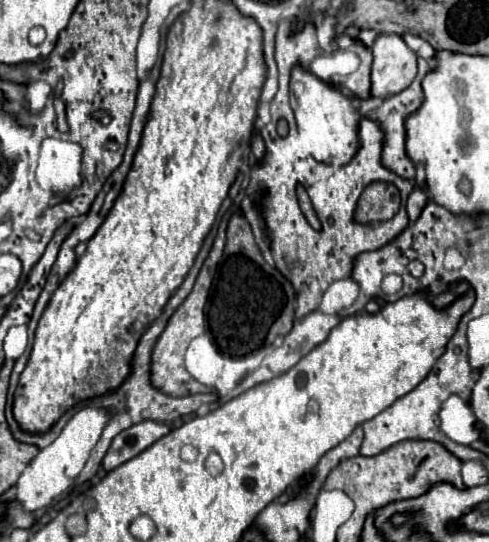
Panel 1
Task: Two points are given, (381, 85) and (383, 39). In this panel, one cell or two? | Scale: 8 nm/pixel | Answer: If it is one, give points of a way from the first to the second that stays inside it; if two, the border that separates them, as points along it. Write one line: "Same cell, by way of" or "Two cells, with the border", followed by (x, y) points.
Same cell, by way of (399, 58)

